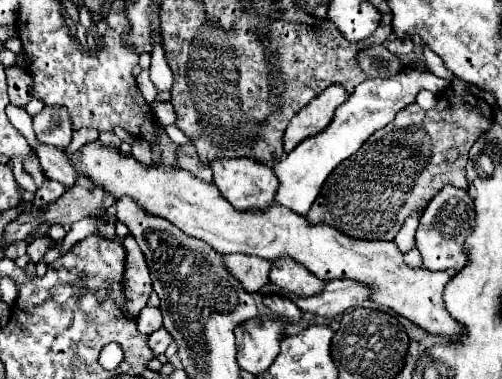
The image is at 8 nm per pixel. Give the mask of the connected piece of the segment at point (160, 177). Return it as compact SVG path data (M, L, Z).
M90 141L76 153L66 153L66 157L78 173L96 183L96 187L104 189L106 195L114 195L116 199L124 195L132 197L140 209L146 209L144 213L168 219L186 235L198 237L212 245L218 253L246 253L264 257L268 261L278 261L288 255L322 281L354 279L370 285L372 301L382 307L390 307L400 317L410 319L428 333L454 339L462 329L462 325L444 309L442 301L444 287L456 271L412 269L404 263L402 253L392 241L352 239L328 225L310 225L302 215L296 215L280 205L272 205L272 209L264 209L264 213L256 213L254 209L238 211L212 183L194 177L190 171L166 165L144 165L132 155L124 155L120 149L100 141Z

